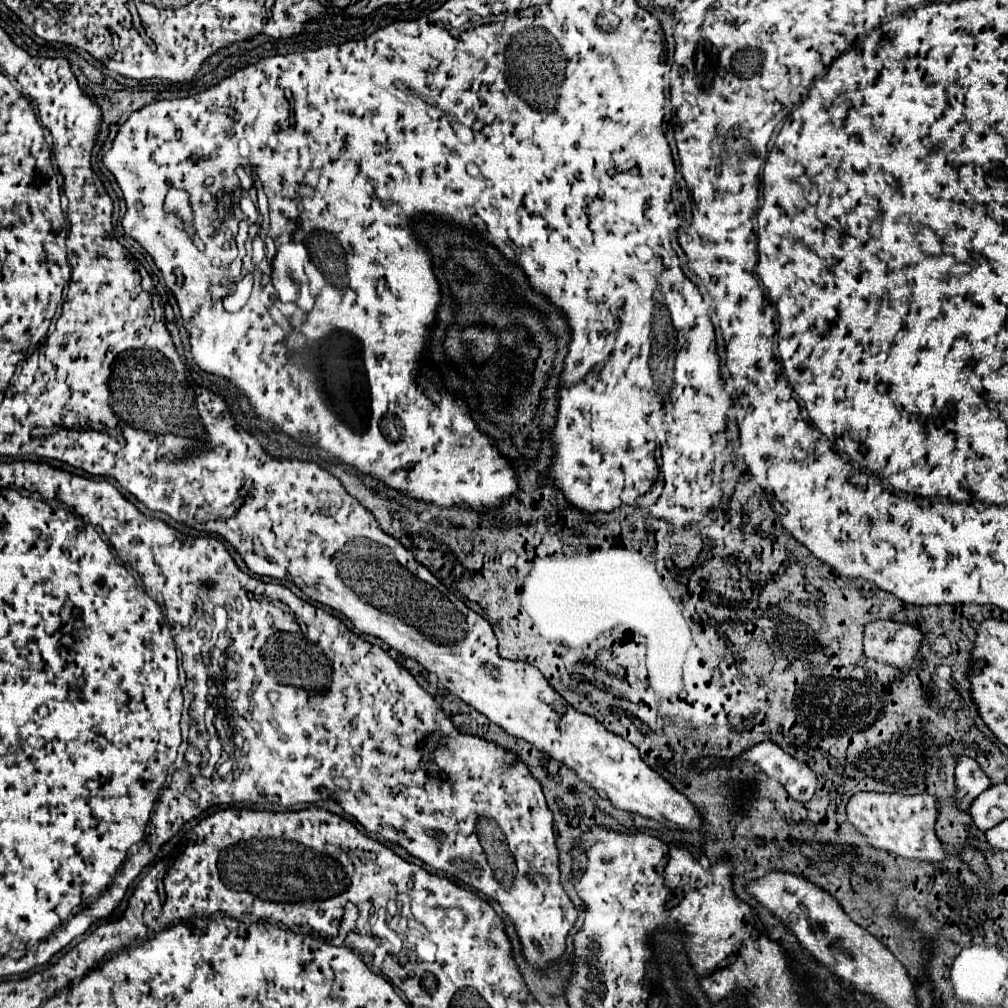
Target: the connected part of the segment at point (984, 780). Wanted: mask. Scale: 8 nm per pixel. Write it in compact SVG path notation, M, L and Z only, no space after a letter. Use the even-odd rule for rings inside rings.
M960 758L956 764L956 808L968 812L974 798L980 796L990 786L990 778L972 758Z

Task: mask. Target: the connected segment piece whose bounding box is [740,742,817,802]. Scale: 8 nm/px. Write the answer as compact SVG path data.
M762 742L752 746L748 752L740 756L740 760L756 764L768 776L780 780L780 784L786 786L788 794L798 802L810 800L815 793L817 780L814 772L808 768L808 764L792 758L772 742Z

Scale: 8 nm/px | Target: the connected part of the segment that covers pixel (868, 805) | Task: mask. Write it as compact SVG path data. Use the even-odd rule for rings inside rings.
M858 792L847 804L847 819L868 838L876 848L896 852L902 858L918 858L938 862L944 858L944 848L936 838L934 824L938 818L938 800L932 794L878 794Z

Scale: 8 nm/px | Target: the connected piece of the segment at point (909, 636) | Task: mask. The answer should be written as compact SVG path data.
M874 620L864 628L864 654L878 662L906 668L920 664L920 640L918 628L894 620Z

